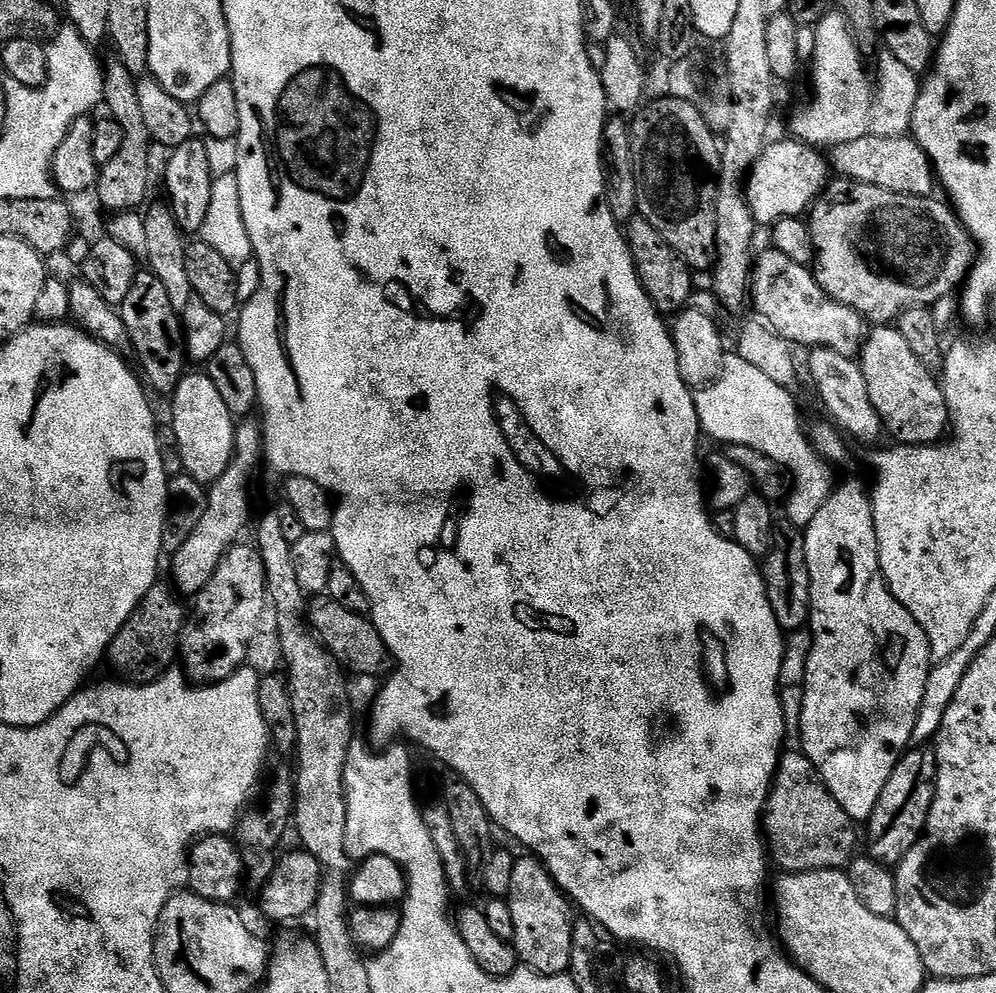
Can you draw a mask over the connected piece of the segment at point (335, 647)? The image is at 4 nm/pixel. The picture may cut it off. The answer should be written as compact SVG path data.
M326 594L317 595L313 600L316 601L307 605L306 619L315 632L316 639L341 666L349 673L357 672L360 676L380 676L379 678L387 677L393 671L394 661L386 642L382 642L368 616L360 616L357 612L346 610L346 606L338 606L338 602Z

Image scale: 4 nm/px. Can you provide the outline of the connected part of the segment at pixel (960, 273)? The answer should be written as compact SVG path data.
M833 179L825 187L824 191L821 192L820 197L816 199L815 204L812 205L806 216L806 223L815 252L814 275L818 286L822 286L822 290L831 300L838 302L842 306L850 306L850 310L854 310L859 316L864 317L865 321L872 326L891 325L908 308L933 306L940 299L951 297L955 293L955 288L957 287L957 291L967 281L968 274L972 270L972 265L978 259L978 248L971 234L960 223L960 217L956 215L955 211L943 199L941 199L942 201L936 199L932 196L894 194L894 190L882 190L882 186L870 186L866 182L858 182L857 180Z

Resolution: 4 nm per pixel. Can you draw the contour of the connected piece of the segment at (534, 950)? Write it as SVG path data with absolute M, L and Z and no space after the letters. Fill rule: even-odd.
M535 858L517 859L507 894L514 917L514 945L519 963L543 976L563 976L572 967L573 905L552 881L552 875Z

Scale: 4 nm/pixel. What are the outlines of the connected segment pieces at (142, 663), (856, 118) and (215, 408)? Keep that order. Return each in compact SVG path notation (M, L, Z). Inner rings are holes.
M158 582L146 598L130 614L130 618L112 639L106 653L107 663L116 667L117 677L130 684L154 682L177 663L180 647L180 630L186 623L186 604L175 587L168 582Z
M829 11L814 27L816 37L810 57L812 101L793 114L791 135L813 146L854 142L854 138L867 136L905 135L911 129L912 111L920 93L917 73L906 70L898 58L881 55L880 81L875 92L864 69L865 57L856 47L855 38L840 12Z
M191 372L181 377L170 397L170 426L175 431L176 448L182 458L184 472L199 484L211 486L225 473L233 457L236 420L208 374Z

